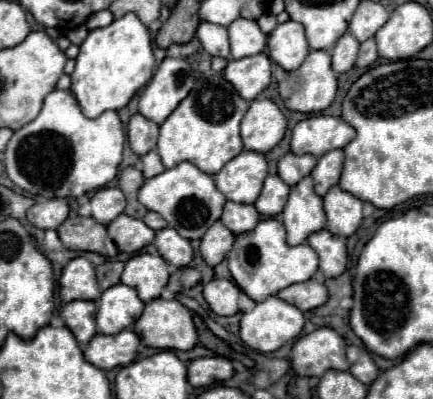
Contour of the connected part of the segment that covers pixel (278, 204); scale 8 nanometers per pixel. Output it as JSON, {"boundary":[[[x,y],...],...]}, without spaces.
{"boundary":[[[267,176],[263,190],[255,202],[255,208],[263,216],[277,216],[287,202],[289,190],[291,188],[279,176]]]}

